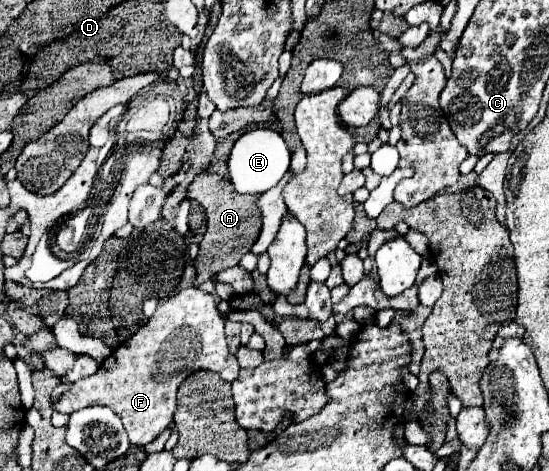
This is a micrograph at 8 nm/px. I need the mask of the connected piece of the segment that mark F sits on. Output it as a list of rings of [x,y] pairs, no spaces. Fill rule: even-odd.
[[[193,286],[159,304],[147,324],[113,350],[113,368],[109,358],[99,366],[95,376],[75,382],[52,403],[52,407],[57,412],[73,414],[95,404],[107,406],[123,420],[129,442],[133,446],[145,446],[169,428],[175,414],[175,394],[179,384],[199,370],[217,372],[223,380],[233,382],[239,374],[239,364],[227,348],[223,316],[215,306],[213,296]]]

